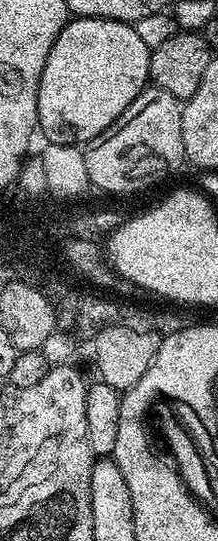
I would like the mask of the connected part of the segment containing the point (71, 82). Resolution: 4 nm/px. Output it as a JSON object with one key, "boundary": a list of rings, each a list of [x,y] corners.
{"boundary":[[[89,16],[69,19],[50,50],[50,58],[46,58],[38,86],[36,119],[39,131],[44,131],[43,139],[50,144],[84,146],[101,136],[123,114],[126,106],[149,87],[149,66],[150,49],[139,38],[133,25]]]}

